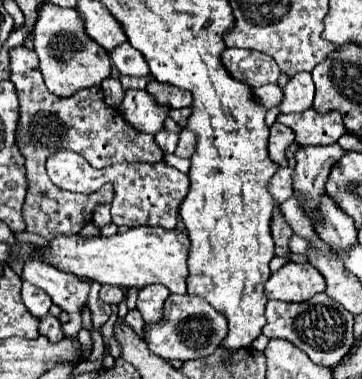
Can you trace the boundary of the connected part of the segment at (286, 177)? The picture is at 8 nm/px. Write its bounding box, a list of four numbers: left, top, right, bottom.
[270,166,292,204]

